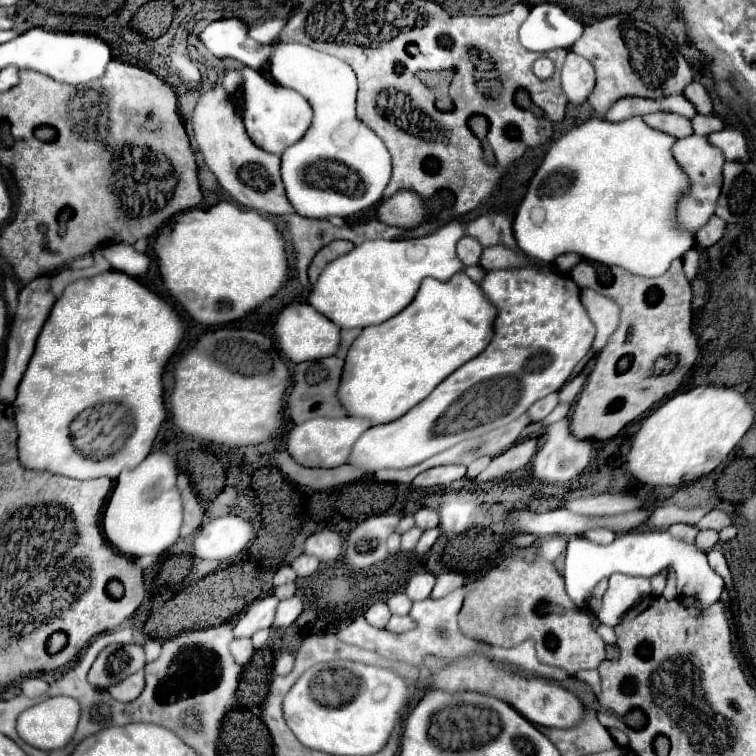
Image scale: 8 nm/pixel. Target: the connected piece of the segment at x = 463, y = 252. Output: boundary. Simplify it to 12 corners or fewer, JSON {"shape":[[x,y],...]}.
{"shape":[[473,236],[457,242],[457,256],[465,266],[477,266],[481,244]]}

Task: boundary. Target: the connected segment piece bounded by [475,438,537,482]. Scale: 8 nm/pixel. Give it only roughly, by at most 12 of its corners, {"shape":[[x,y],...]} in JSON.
{"shape":[[535,438],[511,446],[475,480],[487,482],[529,464]]}

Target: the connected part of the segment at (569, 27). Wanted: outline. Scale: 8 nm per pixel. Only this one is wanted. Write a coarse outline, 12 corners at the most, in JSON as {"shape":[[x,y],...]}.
{"shape":[[537,4],[519,30],[527,50],[571,48],[583,24]]}

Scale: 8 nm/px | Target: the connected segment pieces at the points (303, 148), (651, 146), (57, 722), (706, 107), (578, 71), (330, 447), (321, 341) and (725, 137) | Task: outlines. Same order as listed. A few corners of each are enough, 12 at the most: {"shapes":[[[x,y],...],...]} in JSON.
{"shapes":[[[273,44],[271,78],[313,108],[281,154],[295,214],[381,200],[385,144],[355,116],[351,66]],[[591,118],[513,218],[541,262],[663,276],[695,244],[673,136]],[[69,696],[47,698],[17,718],[29,746],[67,746],[79,722]],[[699,82],[689,84],[683,96],[697,114],[711,114],[711,100]],[[569,52],[561,88],[569,104],[587,100],[595,84],[593,66]],[[315,418],[287,430],[287,452],[309,468],[337,468],[369,428]],[[301,302],[273,322],[279,352],[291,362],[333,356],[339,332]],[[737,128],[707,136],[729,162],[749,162],[747,140]]]}

